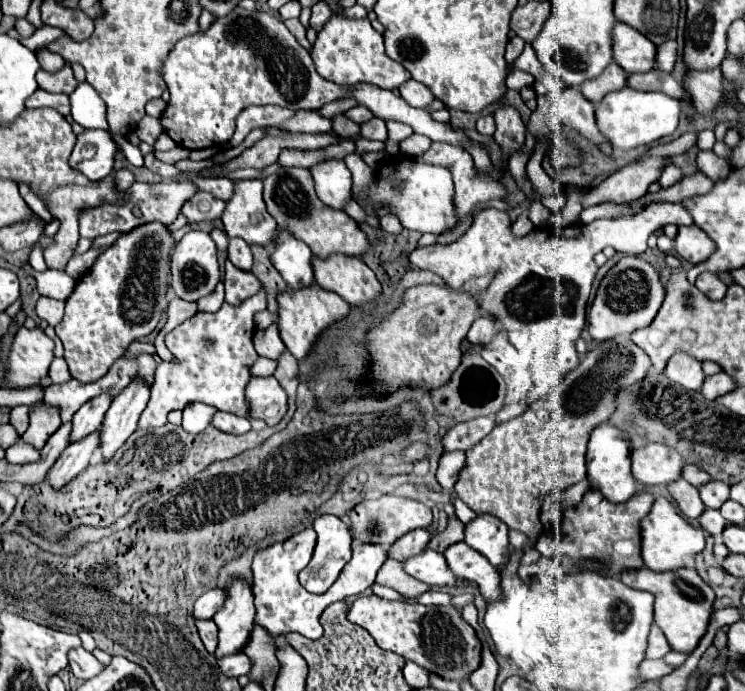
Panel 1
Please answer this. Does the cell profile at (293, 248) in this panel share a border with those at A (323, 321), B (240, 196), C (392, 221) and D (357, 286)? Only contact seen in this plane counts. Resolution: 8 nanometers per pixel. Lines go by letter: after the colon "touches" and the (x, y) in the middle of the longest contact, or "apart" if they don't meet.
A: touches (303, 288)
B: touches (275, 240)
C: apart
D: touches (314, 270)

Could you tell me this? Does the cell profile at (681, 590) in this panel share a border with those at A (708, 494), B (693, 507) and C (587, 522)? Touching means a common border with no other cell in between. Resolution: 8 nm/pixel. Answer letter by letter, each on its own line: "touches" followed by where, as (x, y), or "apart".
A: apart
B: apart
C: touches (631, 568)

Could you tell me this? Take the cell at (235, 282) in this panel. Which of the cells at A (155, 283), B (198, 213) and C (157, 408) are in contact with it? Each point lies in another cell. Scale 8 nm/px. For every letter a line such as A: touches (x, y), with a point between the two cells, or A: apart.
A: apart
B: apart
C: touches (244, 299)

